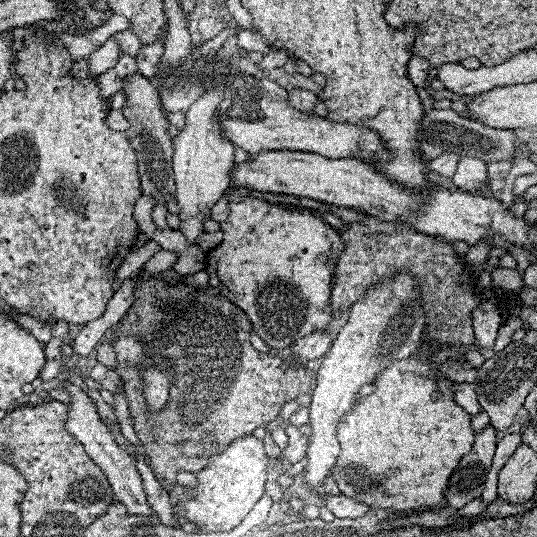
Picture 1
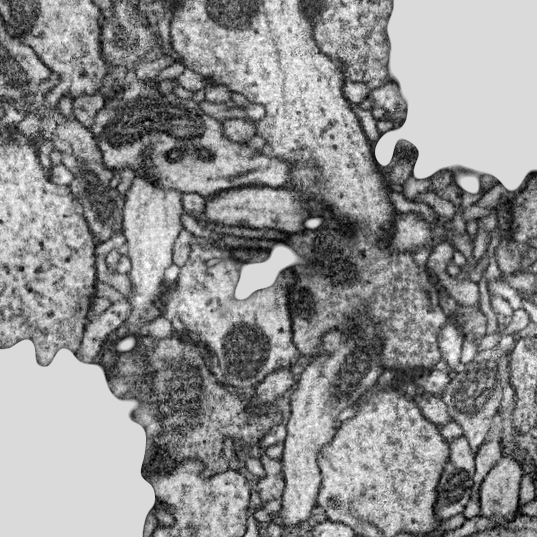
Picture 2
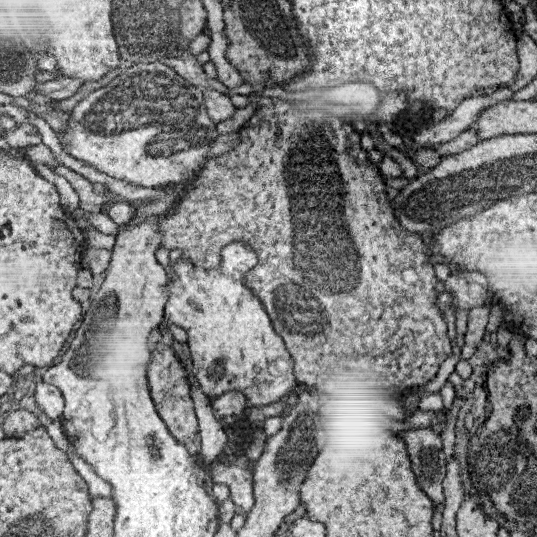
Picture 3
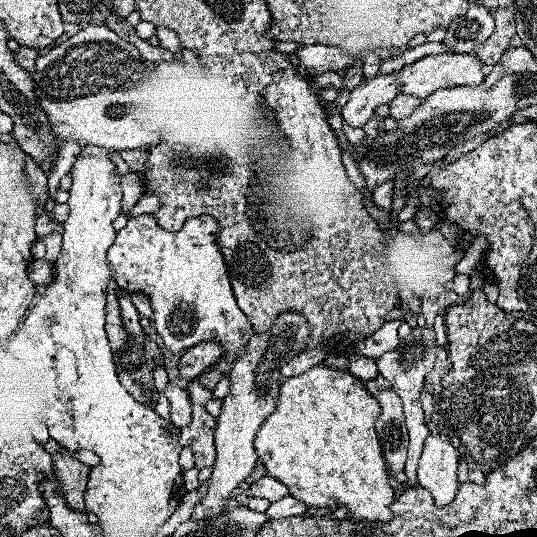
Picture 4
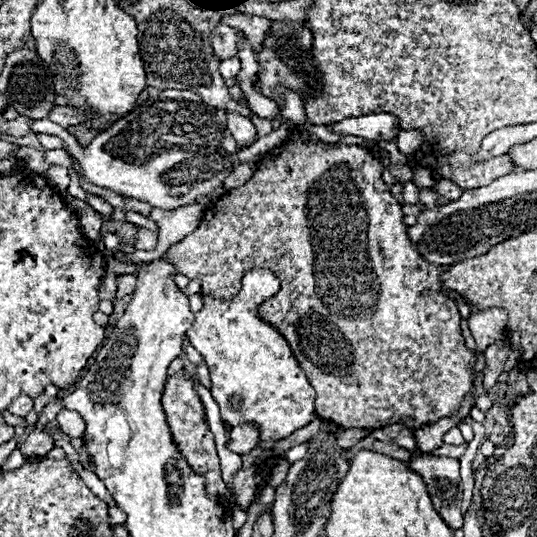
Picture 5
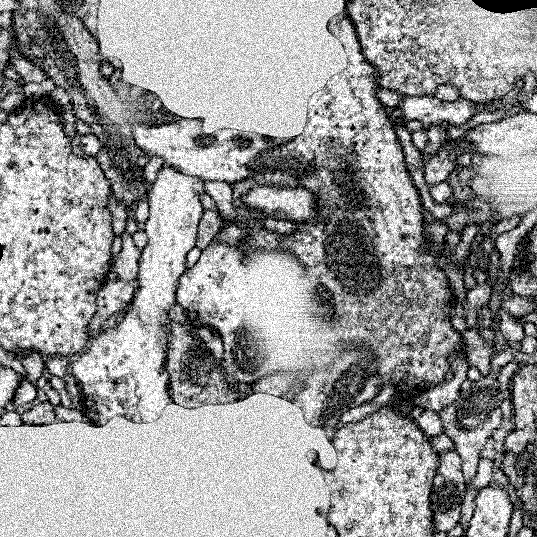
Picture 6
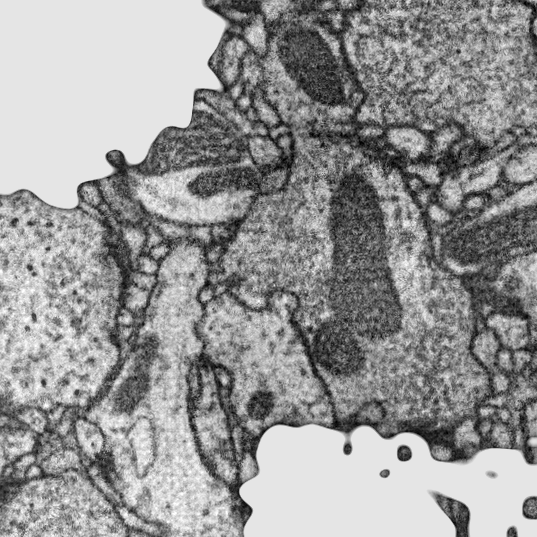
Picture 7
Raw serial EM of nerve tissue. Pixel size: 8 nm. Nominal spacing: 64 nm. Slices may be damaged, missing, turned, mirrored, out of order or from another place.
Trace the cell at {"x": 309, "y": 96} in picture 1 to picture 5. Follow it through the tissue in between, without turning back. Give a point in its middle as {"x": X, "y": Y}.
{"x": 243, "y": 130}

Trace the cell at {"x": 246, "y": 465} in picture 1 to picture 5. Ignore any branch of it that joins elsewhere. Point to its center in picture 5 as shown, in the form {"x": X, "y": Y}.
{"x": 178, "y": 533}

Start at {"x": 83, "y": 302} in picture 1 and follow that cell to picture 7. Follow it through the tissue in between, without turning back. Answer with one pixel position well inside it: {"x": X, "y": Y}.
{"x": 38, "y": 290}

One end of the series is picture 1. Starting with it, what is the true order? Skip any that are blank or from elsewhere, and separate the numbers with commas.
1, 2, 6, 4, 7, 3, 5

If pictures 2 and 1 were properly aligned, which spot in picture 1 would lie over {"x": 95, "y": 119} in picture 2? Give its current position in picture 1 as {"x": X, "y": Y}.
{"x": 155, "y": 69}

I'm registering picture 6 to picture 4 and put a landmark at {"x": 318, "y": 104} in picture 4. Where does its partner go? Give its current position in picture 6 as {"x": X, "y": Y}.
{"x": 403, "y": 155}

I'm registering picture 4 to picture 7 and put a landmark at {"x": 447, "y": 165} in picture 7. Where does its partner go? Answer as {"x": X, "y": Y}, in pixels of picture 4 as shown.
{"x": 352, "y": 78}

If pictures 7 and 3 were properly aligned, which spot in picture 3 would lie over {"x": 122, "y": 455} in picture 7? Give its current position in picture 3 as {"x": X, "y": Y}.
{"x": 84, "y": 416}

